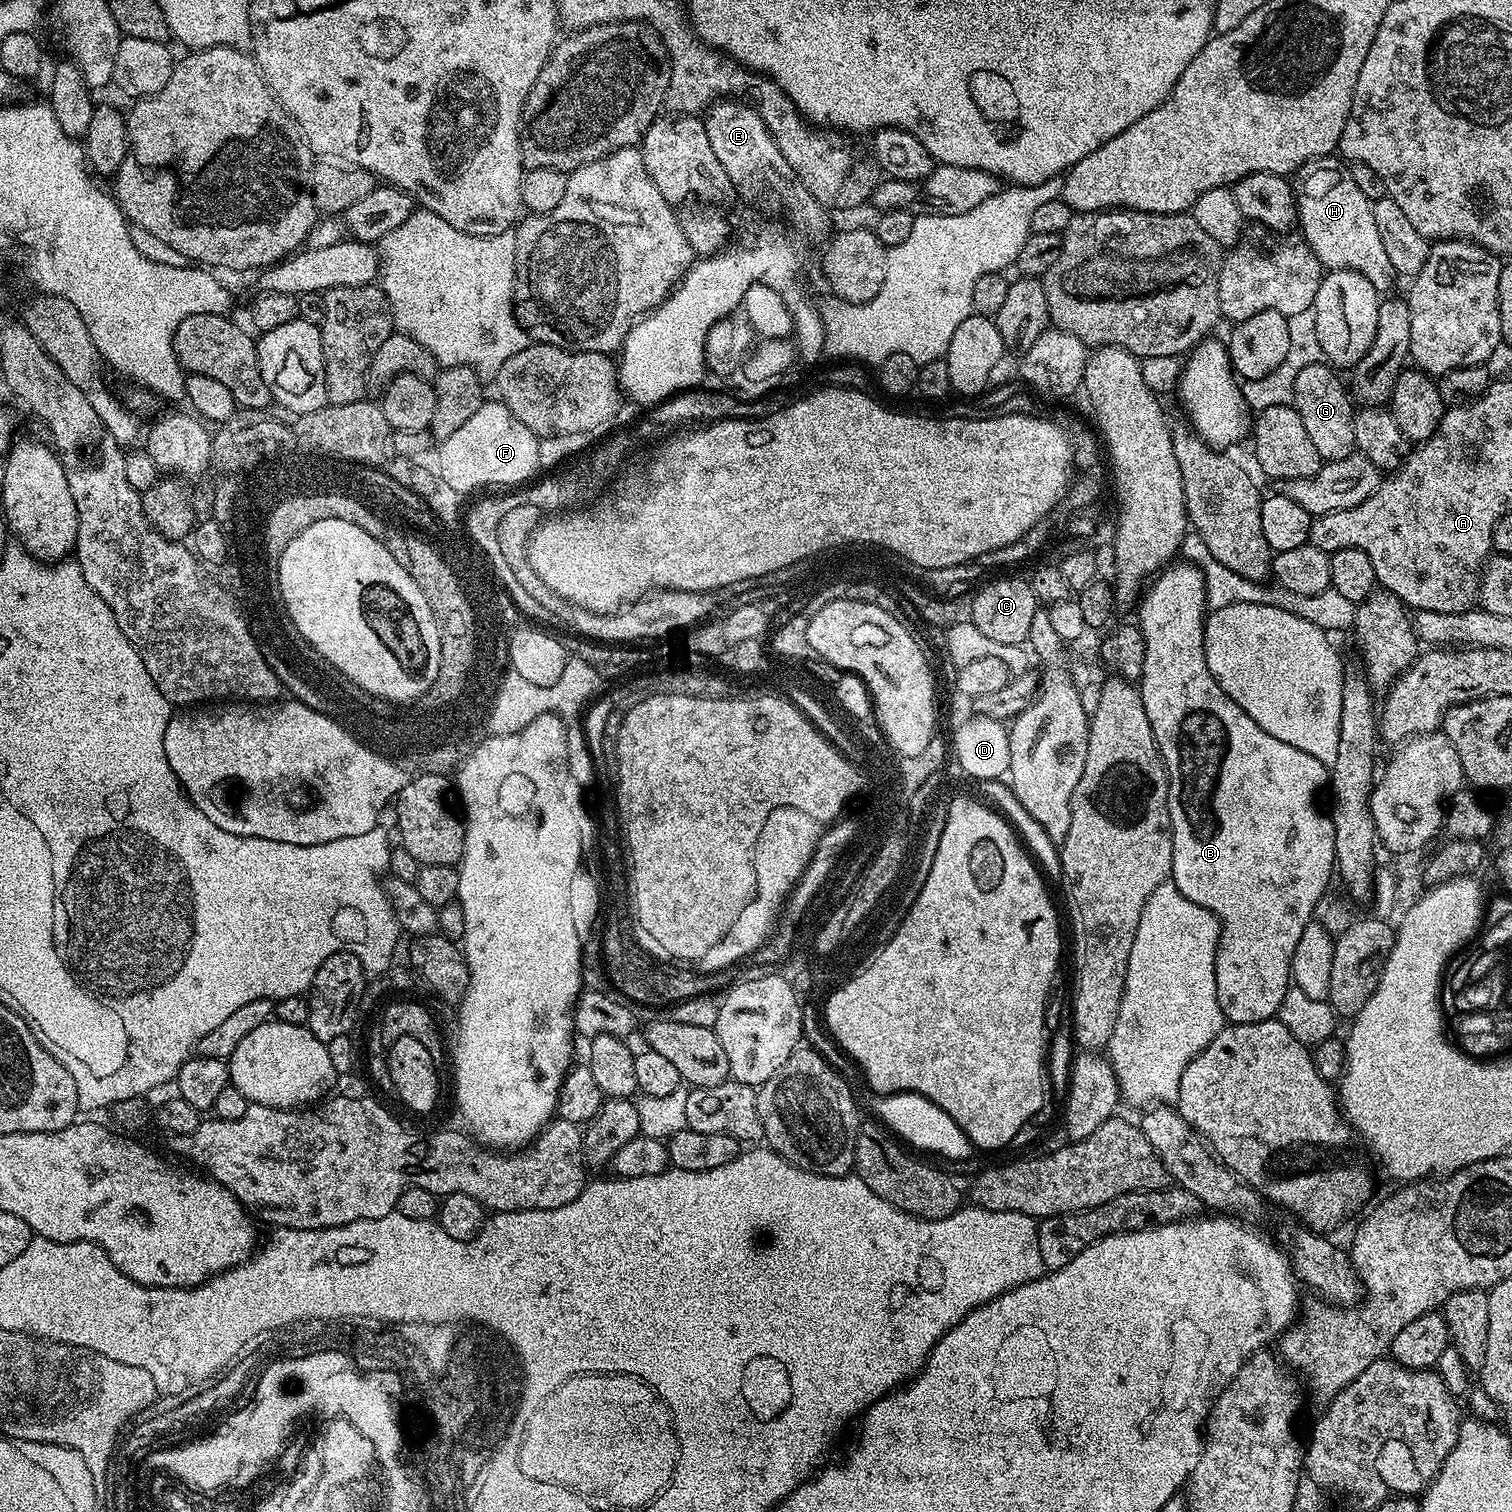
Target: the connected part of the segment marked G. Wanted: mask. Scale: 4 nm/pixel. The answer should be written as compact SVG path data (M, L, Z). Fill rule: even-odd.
M1321 362L1305 366L1298 371L1294 380L1293 400L1296 412L1306 426L1306 434L1310 434L1310 442L1314 442L1314 450L1318 450L1321 461L1327 462L1346 458L1357 451L1354 438L1354 405L1349 389L1336 377L1337 369Z

